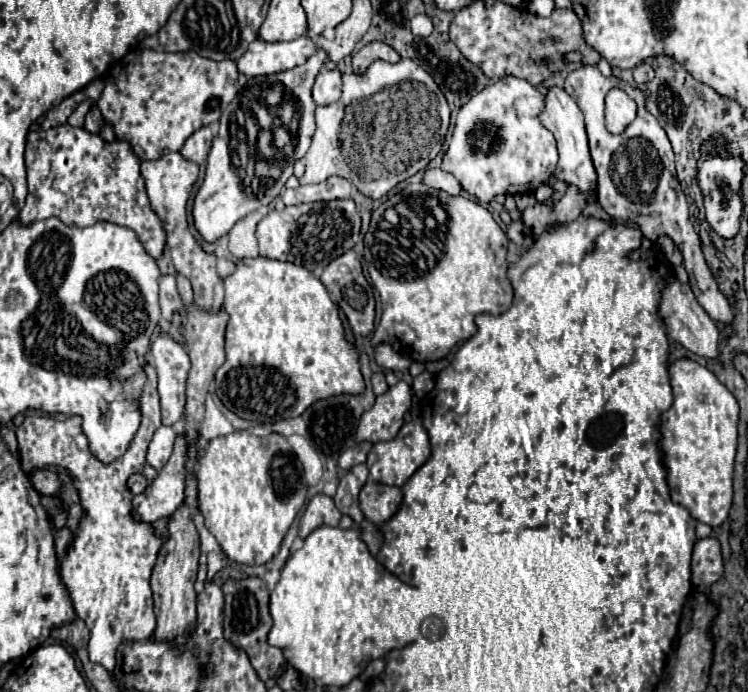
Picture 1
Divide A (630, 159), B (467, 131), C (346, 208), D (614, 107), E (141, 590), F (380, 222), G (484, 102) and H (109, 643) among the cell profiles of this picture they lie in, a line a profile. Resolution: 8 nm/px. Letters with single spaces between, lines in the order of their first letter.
A
B G
C
D
E H
F

